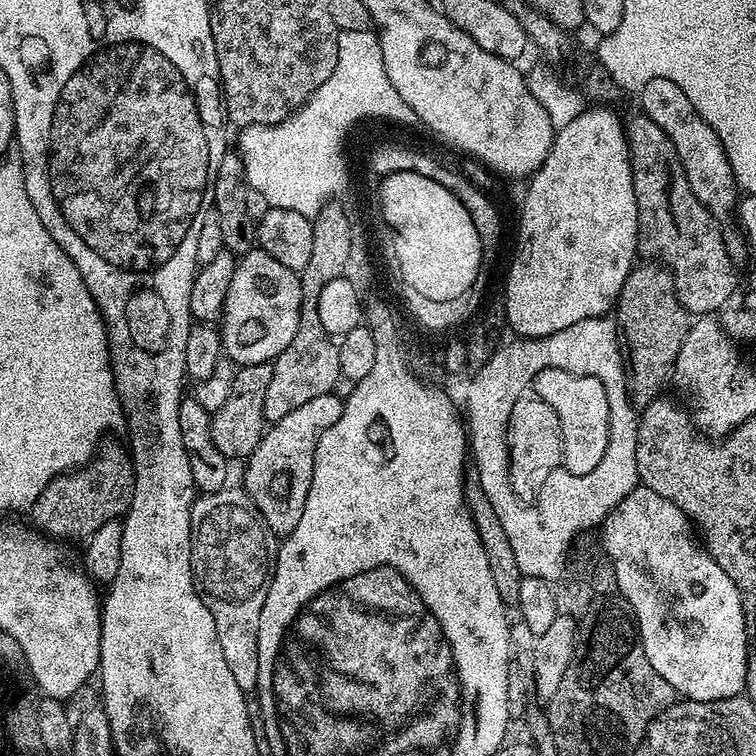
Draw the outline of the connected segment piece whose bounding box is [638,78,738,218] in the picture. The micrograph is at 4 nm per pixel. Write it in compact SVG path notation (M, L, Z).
M650 78L650 82L640 89L638 99L643 114L664 131L668 142L676 149L676 159L684 167L690 190L698 202L702 202L717 218L723 218L731 208L733 211L738 204L738 189L728 156L718 134L702 119L698 110L694 110L690 98L686 98L686 94L682 94L682 90L670 82L670 78Z

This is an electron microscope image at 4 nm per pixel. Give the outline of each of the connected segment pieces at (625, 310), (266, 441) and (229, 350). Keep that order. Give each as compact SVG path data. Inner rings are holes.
M660 262L637 263L632 273L622 282L620 296L614 305L614 319L619 328L619 342L622 345L624 359L625 386L628 392L627 401L636 410L642 410L661 393L664 379L673 375L680 347L688 336L690 313L682 306L676 293L676 279L667 267Z
M332 392L322 394L275 421L265 431L255 450L246 457L242 487L273 533L287 534L298 526L298 518L302 518L302 510L306 506L306 494L310 494L310 482L314 478L318 438L327 428L334 426L338 418L342 418L343 409L341 397Z
M259 246L239 257L230 290L226 290L224 315L218 321L227 359L240 366L275 360L298 330L301 302L299 275L282 262L270 258Z

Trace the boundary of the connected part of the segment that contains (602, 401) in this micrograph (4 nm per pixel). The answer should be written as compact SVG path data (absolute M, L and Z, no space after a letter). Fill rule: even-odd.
M544 368L535 382L538 394L546 396L558 410L566 430L566 457L572 472L588 474L604 450L604 435L609 430L609 410L606 392L593 378L568 375L561 368Z

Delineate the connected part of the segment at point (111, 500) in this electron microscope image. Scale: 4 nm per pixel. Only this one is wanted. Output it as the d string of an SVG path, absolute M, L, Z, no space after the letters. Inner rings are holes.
M107 444L88 463L55 476L46 490L42 490L30 509L35 531L61 542L83 541L92 536L102 522L120 520L127 513L132 501L132 487L136 484L132 462L125 449L123 452L118 445Z

